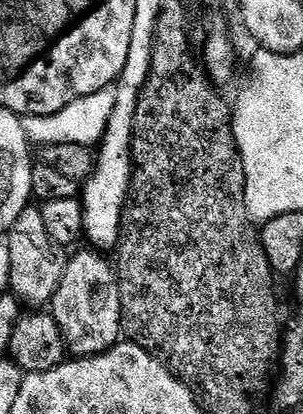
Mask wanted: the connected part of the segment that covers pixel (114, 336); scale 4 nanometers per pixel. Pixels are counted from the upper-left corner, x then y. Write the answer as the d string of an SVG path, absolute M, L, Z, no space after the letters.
M97 250L89 252L74 251L68 257L63 282L59 282L59 290L55 290L51 301L51 315L59 326L59 330L65 338L65 347L74 357L84 358L98 356L107 350L114 348L122 339L121 330L121 295L119 294L119 282L112 263L104 260L102 253Z

